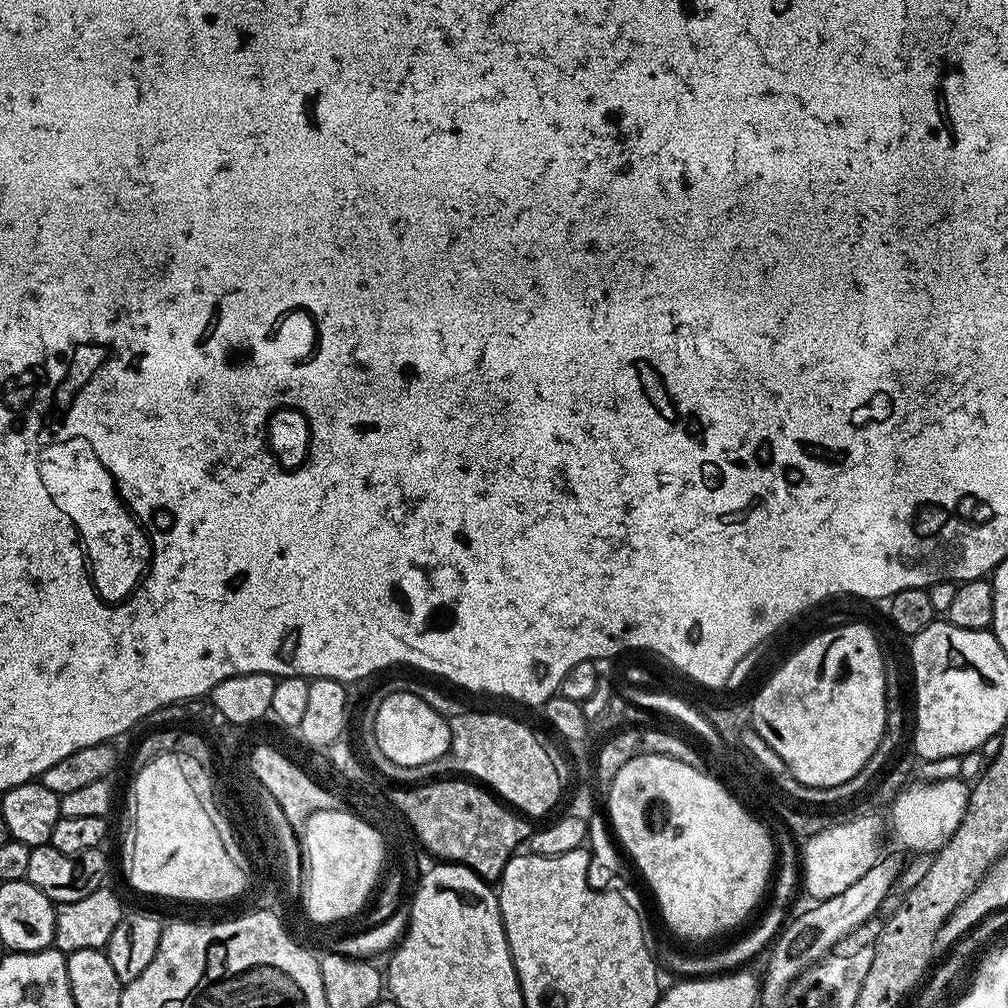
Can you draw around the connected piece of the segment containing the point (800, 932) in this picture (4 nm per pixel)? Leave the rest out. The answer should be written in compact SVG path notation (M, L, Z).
M882 856L877 860L876 864L858 878L857 882L848 886L846 890L842 890L841 894L836 894L822 901L817 901L812 908L800 913L796 918L792 917L783 925L779 936L777 936L769 947L767 956L768 964L766 966L766 976L761 977L760 998L758 1004L776 1004L776 1000L782 998L783 993L788 990L790 982L805 968L811 968L827 954L841 939L849 937L858 926L862 925L868 918L872 917L877 912L882 904L882 900L890 896L890 888L893 886L896 878L901 871L902 862L894 856Z

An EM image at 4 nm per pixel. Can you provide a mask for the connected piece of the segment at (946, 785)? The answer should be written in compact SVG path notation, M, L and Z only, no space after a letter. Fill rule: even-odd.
M961 779L952 780L934 780L931 782L913 783L911 786L905 787L896 793L891 801L892 808L892 832L896 835L896 840L904 848L909 848L909 853L937 853L940 847L944 845L944 841L950 839L954 834L954 830L958 830L958 826L964 817L964 811L968 808L969 785Z

